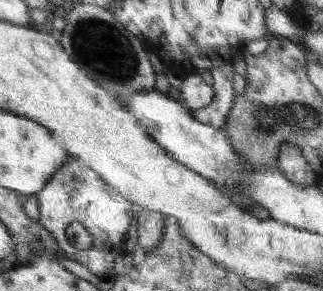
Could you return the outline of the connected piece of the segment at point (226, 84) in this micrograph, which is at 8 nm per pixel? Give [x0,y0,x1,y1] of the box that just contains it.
[191,63,236,130]

